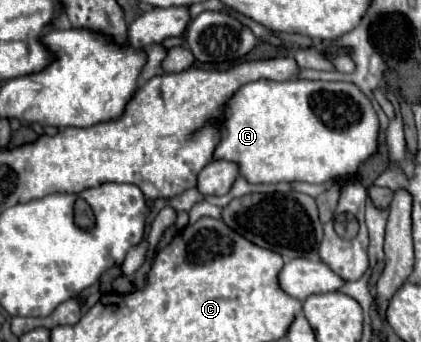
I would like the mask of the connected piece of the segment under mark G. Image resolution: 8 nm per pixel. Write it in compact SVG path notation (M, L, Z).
M259 79L241 87L225 109L227 123L215 149L215 159L239 163L241 175L249 183L307 181L325 183L337 177L353 177L361 163L377 153L379 117L371 99L353 83L345 81L271 81Z

